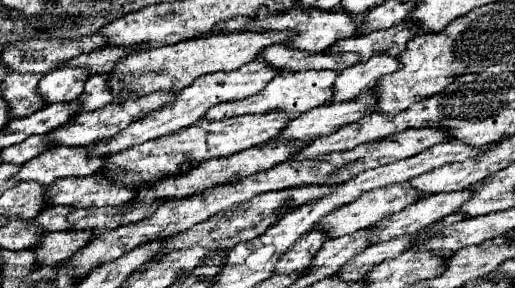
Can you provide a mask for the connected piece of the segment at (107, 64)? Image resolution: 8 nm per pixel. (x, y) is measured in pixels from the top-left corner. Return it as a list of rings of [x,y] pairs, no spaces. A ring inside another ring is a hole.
[[[104,48],[104,50],[94,50],[90,54],[80,54],[68,62],[64,62],[62,66],[58,64],[56,68],[76,66],[76,68],[90,70],[90,76],[108,74],[112,70],[112,64],[116,64],[116,60],[120,60],[120,56],[126,56],[126,54],[128,52],[120,52],[120,48]]]

